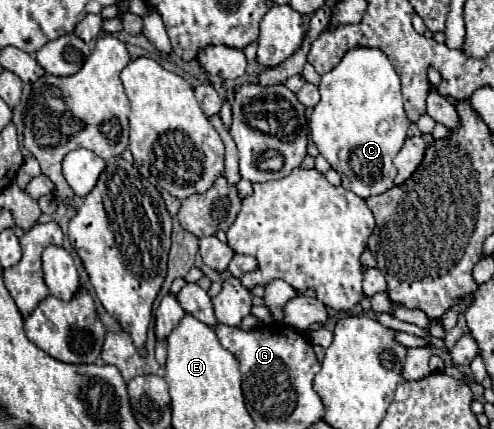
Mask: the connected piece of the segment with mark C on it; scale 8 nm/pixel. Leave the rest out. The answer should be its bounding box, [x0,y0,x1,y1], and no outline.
[309,47,411,199]

